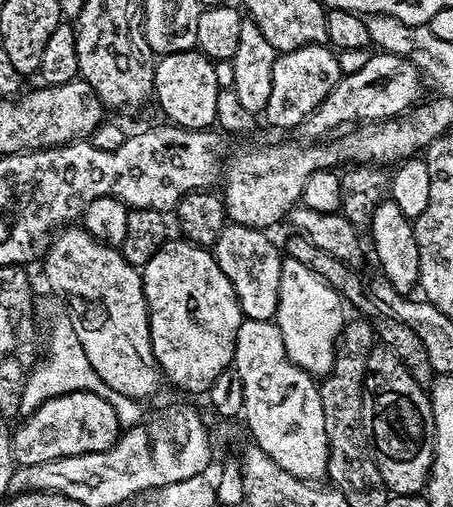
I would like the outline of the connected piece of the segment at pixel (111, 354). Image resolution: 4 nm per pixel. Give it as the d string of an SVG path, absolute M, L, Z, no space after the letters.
M84 227L62 228L53 239L49 250L46 253L44 250L43 253L45 277L49 280L50 287L69 304L67 316L83 347L83 355L87 355L87 363L91 363L91 367L99 375L101 385L114 389L121 397L134 397L137 401L145 401L148 397L155 396L161 385L163 386L163 374L151 347L145 283L138 266L127 263L120 248L97 241Z

